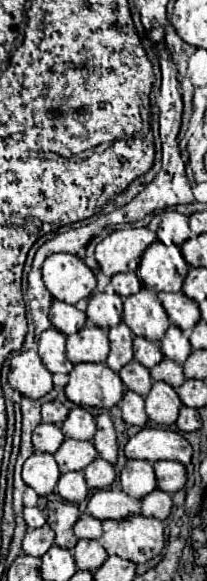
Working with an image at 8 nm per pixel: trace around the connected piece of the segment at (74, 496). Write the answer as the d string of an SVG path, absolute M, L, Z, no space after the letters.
M74 472L74 474L62 474L56 486L58 494L68 500L68 502L80 502L88 496L88 486L84 480L84 472Z

